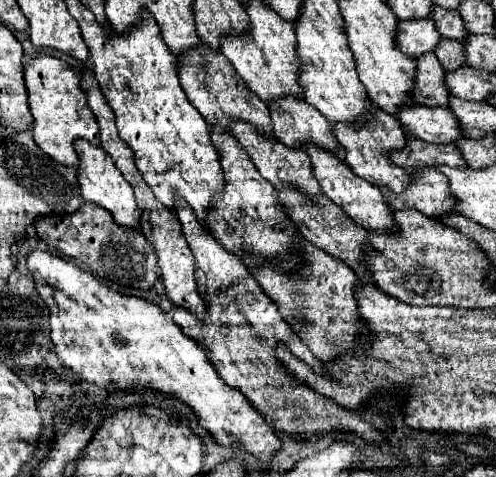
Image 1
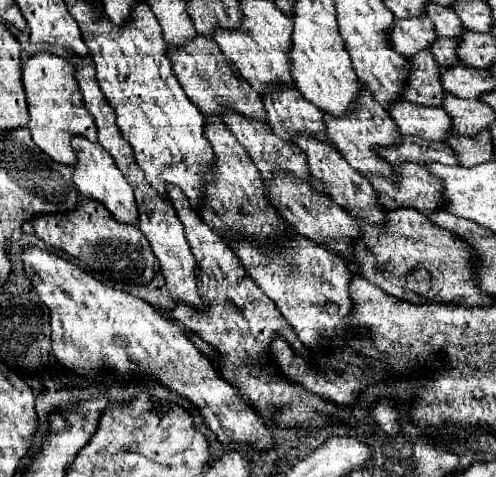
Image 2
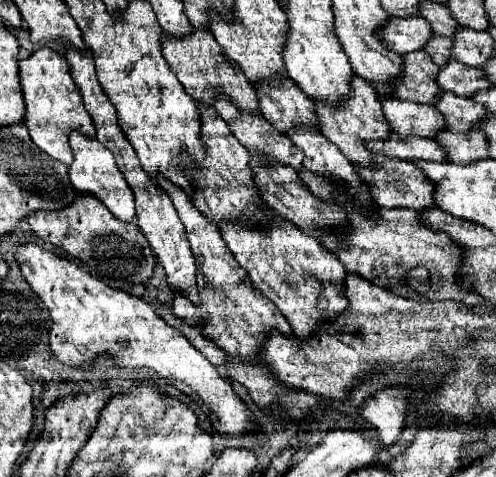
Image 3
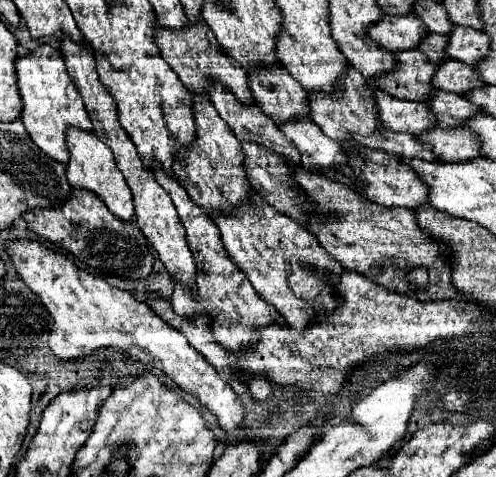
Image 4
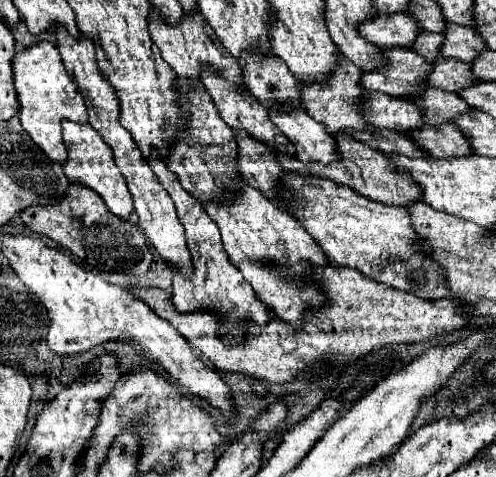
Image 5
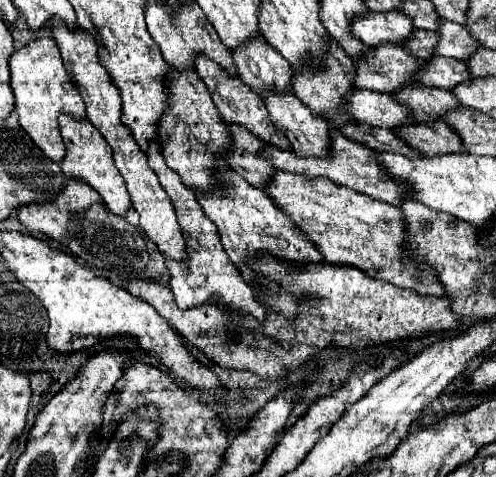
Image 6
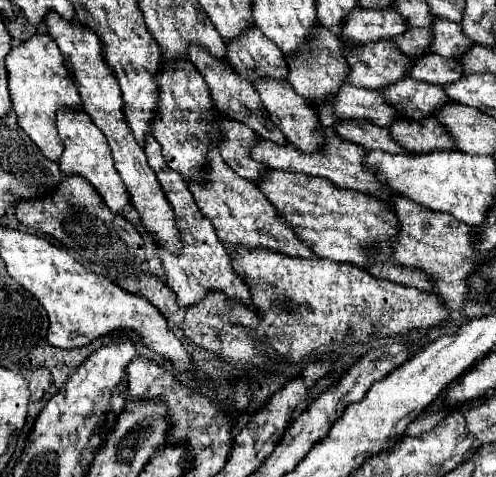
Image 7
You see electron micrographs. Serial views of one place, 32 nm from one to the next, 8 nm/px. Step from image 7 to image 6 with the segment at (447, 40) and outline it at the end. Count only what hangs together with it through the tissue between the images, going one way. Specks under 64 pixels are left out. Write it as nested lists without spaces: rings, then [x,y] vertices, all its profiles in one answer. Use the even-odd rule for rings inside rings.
[[[440,20],[436,34],[438,34],[438,44],[434,52],[440,56],[466,60],[480,46],[480,42],[476,42],[464,26],[454,24],[450,20]]]

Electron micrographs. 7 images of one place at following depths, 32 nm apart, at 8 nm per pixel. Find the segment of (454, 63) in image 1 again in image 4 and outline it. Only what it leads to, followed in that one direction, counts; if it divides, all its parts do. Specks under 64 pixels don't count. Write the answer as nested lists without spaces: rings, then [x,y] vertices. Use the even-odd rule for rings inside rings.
[[[428,34],[428,36],[424,36],[424,40],[420,40],[418,50],[424,52],[428,56],[428,60],[432,60],[434,64],[440,64],[444,60],[444,46],[446,44],[448,44],[446,36]]]

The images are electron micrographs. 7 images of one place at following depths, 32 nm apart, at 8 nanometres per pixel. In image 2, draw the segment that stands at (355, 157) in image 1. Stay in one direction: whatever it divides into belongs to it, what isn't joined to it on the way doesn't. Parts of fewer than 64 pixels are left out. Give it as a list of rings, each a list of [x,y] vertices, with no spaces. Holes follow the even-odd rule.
[[[360,84],[360,108],[356,108],[356,112],[348,112],[348,116],[342,116],[342,118],[324,116],[324,126],[328,128],[328,138],[332,140],[332,144],[336,144],[336,148],[340,148],[342,156],[358,172],[370,174],[370,176],[386,176],[392,182],[398,182],[398,176],[390,172],[390,168],[378,158],[376,152],[372,152],[372,148],[376,144],[380,144],[380,146],[394,144],[394,142],[398,142],[400,134],[396,130],[396,124],[390,120],[388,112],[382,108],[382,104],[376,104],[372,92],[368,92],[368,86]]]

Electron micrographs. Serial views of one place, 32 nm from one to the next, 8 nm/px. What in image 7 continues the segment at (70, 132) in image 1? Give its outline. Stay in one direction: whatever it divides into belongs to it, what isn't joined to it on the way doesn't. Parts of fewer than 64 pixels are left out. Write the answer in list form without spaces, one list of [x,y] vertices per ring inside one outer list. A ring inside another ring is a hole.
[[[34,34],[26,42],[12,46],[6,56],[8,88],[12,98],[12,108],[18,116],[18,126],[32,138],[40,152],[48,160],[58,160],[62,154],[62,140],[56,132],[56,110],[60,106],[80,106],[78,88],[64,68],[62,52],[52,38],[46,34]]]

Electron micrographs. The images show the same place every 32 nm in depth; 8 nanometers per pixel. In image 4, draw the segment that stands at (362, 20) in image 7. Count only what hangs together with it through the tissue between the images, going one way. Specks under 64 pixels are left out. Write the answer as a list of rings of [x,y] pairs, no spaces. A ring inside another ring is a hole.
[[[414,14],[408,16],[382,16],[376,24],[366,28],[370,40],[380,44],[390,52],[398,50],[412,50],[418,46],[422,36],[428,32],[422,20]]]

